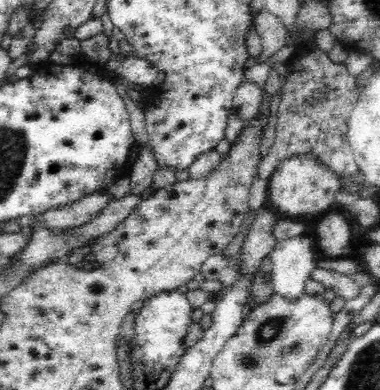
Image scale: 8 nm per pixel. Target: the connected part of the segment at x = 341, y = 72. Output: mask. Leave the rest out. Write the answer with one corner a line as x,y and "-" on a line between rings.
299,43
295,56
286,62
286,68
286,81
281,79
282,97
276,114
275,138
258,164
259,178
269,182
271,174
286,158
305,153
315,155
340,177
357,174
358,167
347,138
348,118
362,89
356,77
344,62
333,62
317,45
309,49

